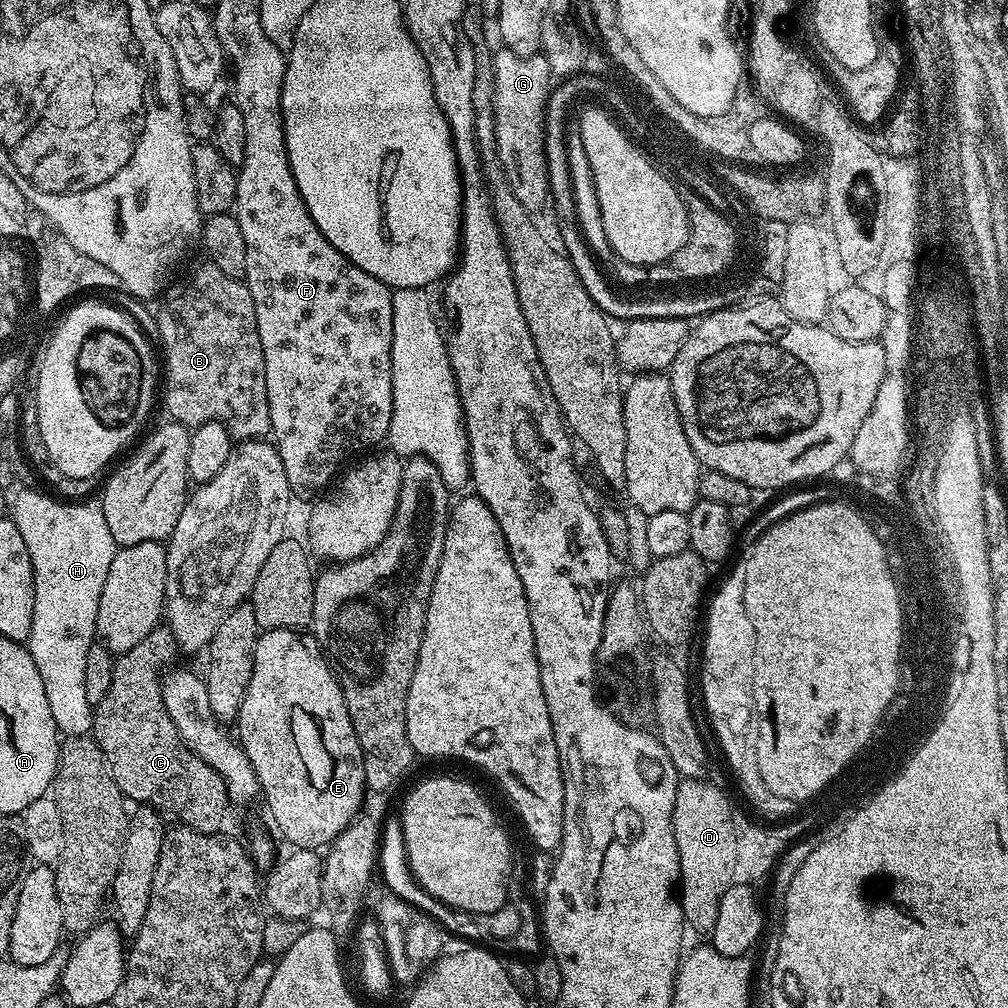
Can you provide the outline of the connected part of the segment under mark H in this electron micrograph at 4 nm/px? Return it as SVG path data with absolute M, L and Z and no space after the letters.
M32 488L22 489L13 498L10 519L22 533L34 566L34 618L26 647L30 658L34 658L34 666L38 666L38 674L42 674L42 686L46 686L46 702L50 702L50 714L54 714L56 731L64 738L89 735L94 705L86 698L86 654L90 654L90 646L97 639L98 598L102 598L106 573L110 571L110 562L114 562L118 547L114 534L110 534L110 526L106 526L99 503L67 504Z

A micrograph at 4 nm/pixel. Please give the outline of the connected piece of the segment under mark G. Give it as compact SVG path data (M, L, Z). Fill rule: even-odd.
M503 46L495 49L492 68L496 71L494 78L494 110L496 111L496 141L500 151L500 161L504 164L504 173L524 207L529 210L547 205L550 200L548 191L548 163L544 153L544 122L548 111L548 97L554 91L554 77L546 58L542 54L523 56L514 54L514 50Z

